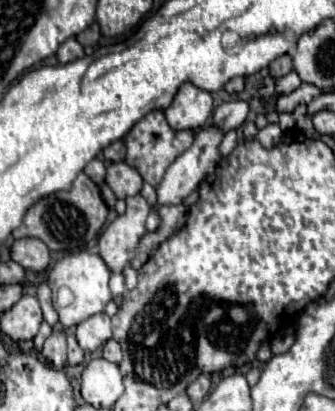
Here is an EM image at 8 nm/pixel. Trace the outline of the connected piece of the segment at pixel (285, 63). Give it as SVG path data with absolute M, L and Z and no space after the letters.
M282 54L268 68L270 68L270 76L272 78L282 78L284 74L288 74L292 70L292 56L290 54Z

